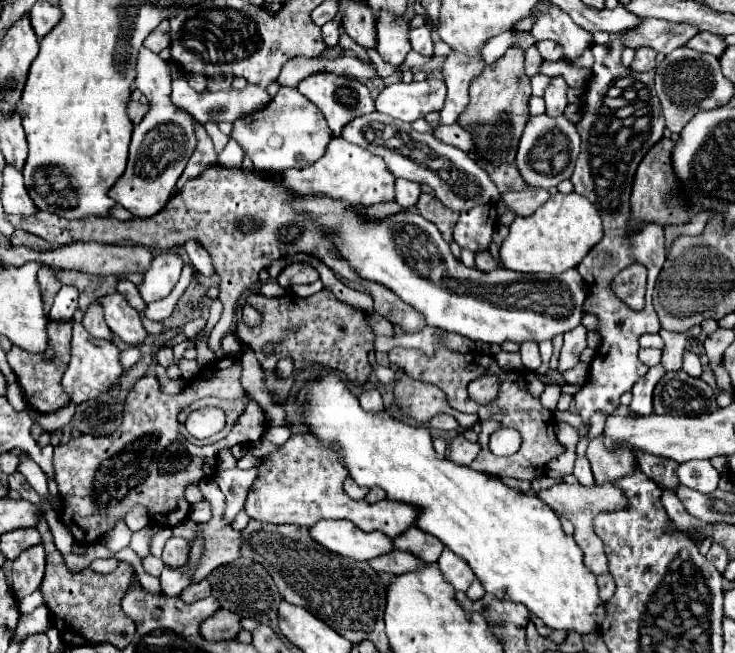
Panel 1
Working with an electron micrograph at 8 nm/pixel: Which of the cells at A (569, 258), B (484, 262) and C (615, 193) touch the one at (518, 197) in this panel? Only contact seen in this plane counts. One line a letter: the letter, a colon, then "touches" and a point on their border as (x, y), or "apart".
A: touches (534, 212)
B: apart
C: apart

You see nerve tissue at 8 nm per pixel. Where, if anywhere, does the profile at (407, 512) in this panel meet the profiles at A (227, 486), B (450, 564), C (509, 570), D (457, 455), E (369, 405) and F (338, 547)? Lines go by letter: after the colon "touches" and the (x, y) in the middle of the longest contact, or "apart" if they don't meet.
A: touches (251, 487)
B: apart
C: touches (407, 502)
D: apart
E: apart
F: touches (356, 525)

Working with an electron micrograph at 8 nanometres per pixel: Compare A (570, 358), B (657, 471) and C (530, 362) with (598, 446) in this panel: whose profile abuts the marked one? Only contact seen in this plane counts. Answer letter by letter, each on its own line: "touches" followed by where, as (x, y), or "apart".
A: apart
B: touches (634, 458)
C: apart

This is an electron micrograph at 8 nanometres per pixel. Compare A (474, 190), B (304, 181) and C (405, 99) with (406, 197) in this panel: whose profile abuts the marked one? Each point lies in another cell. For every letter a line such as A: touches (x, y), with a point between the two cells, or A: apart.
A: touches (410, 180)
B: touches (394, 188)
C: apart

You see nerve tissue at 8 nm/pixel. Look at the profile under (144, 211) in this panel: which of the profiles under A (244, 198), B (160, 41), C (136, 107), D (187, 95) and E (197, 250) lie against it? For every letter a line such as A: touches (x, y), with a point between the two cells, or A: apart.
A: touches (159, 211)
B: touches (150, 50)
C: touches (143, 117)
D: touches (178, 106)
E: apart

